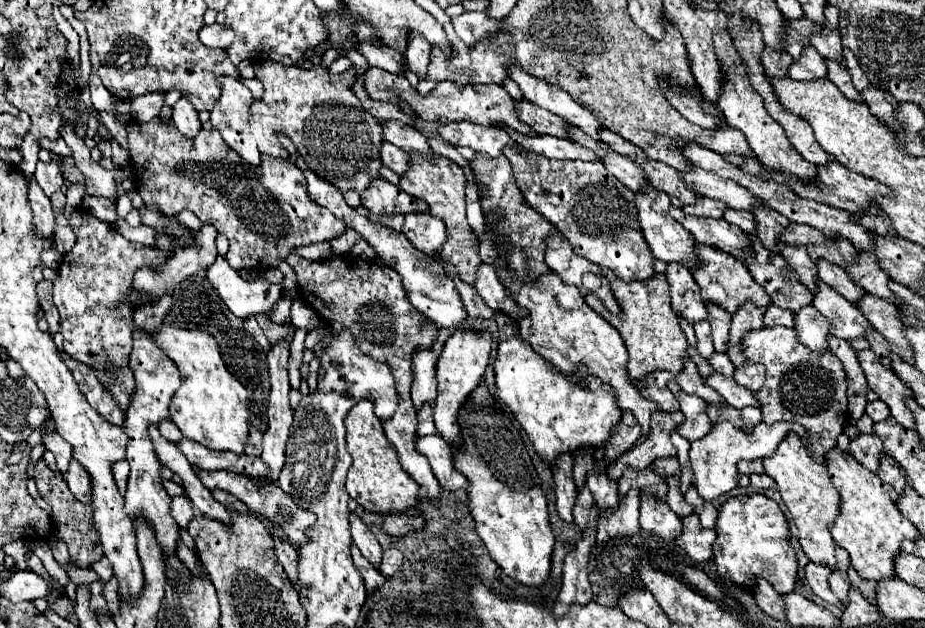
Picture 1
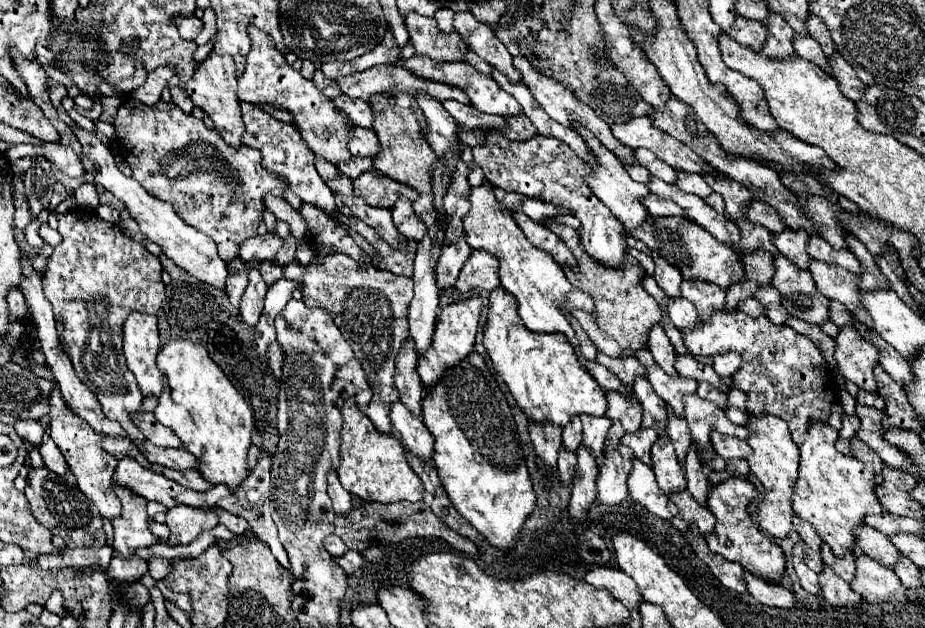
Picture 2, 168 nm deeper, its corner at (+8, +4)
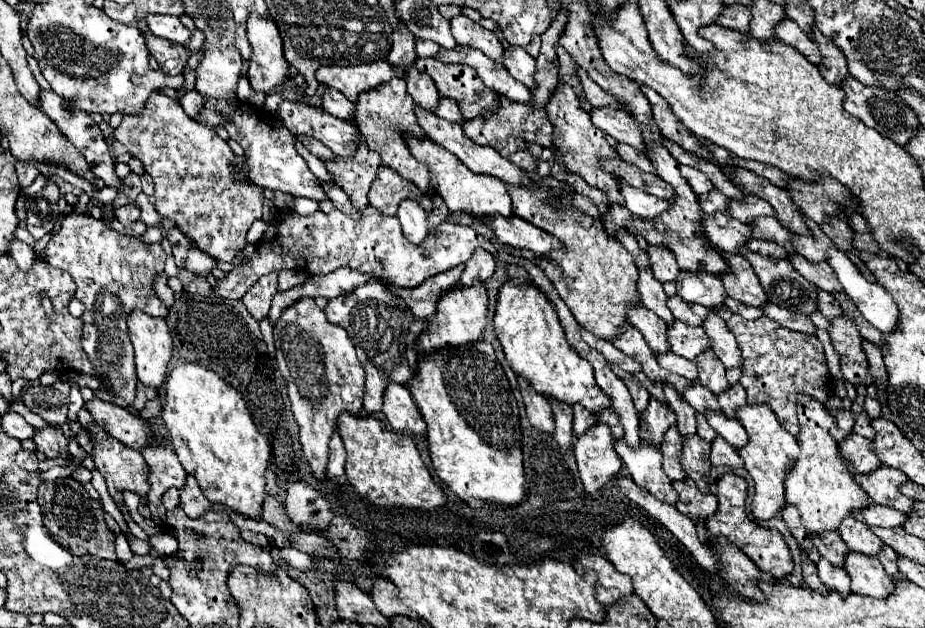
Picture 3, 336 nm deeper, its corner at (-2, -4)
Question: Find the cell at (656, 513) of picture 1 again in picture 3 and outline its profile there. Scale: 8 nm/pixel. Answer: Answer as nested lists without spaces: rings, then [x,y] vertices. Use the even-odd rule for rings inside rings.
[[[617,441],[615,451],[619,453],[619,457],[623,459],[623,463],[627,465],[627,469],[631,473],[631,479],[639,487],[647,489],[649,493],[653,493],[663,503],[669,503],[669,505],[677,503],[675,489],[661,469],[663,457],[661,457],[659,449],[653,449],[651,445],[641,443],[641,449],[633,451],[625,445],[625,441]]]

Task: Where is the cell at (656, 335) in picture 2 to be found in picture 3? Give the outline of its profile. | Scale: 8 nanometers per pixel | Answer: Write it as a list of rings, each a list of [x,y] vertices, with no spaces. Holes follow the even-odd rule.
[[[633,307],[627,313],[629,323],[641,331],[643,339],[647,341],[647,345],[651,347],[653,353],[669,353],[671,347],[667,343],[667,323],[657,317],[653,311],[649,311],[647,307]]]

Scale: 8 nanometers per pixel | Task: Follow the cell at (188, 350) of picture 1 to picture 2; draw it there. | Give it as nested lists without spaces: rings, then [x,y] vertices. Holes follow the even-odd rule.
[[[169,341],[157,355],[157,367],[163,373],[164,388],[159,405],[153,411],[155,417],[181,439],[191,455],[197,457],[197,471],[203,479],[213,485],[223,483],[229,491],[237,491],[249,475],[245,459],[253,431],[253,411],[249,403],[229,383],[213,359],[209,359],[205,347],[193,341]]]

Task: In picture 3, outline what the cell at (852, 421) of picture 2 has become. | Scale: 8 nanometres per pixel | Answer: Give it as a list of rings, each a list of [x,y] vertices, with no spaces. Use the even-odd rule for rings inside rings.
[[[839,411],[837,413],[837,417],[835,417],[835,429],[831,429],[831,435],[833,435],[833,439],[835,441],[839,441],[839,439],[843,439],[843,435],[851,435],[853,433],[853,421],[855,417],[853,417],[853,413],[851,411]]]

